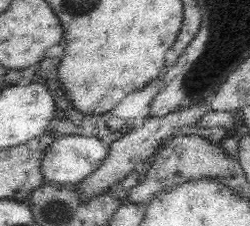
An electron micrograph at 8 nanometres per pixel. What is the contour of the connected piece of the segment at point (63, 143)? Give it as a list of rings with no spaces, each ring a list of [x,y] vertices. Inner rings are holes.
[[[91,135],[55,138],[40,161],[42,176],[45,182],[76,185],[102,164],[108,149],[109,145]]]

